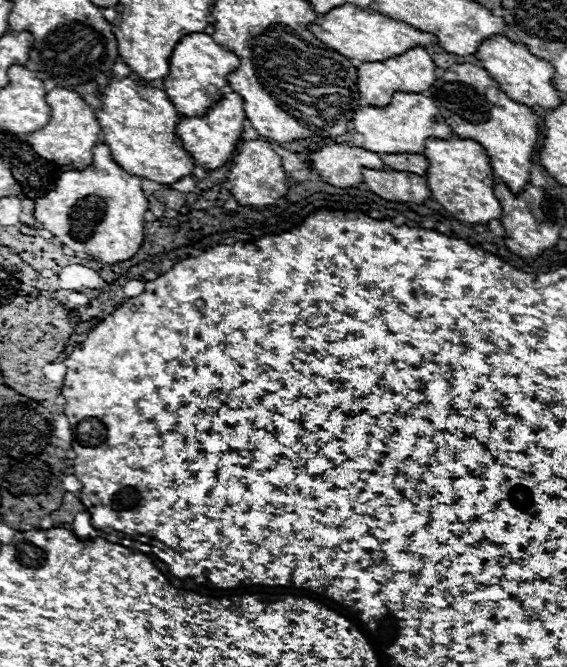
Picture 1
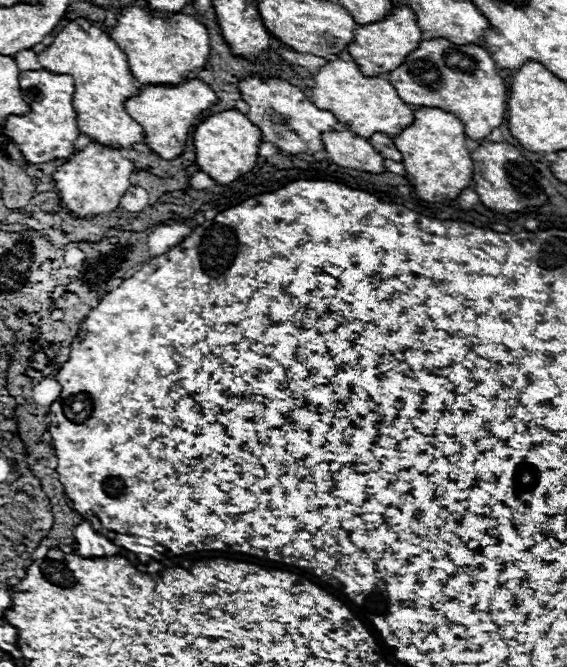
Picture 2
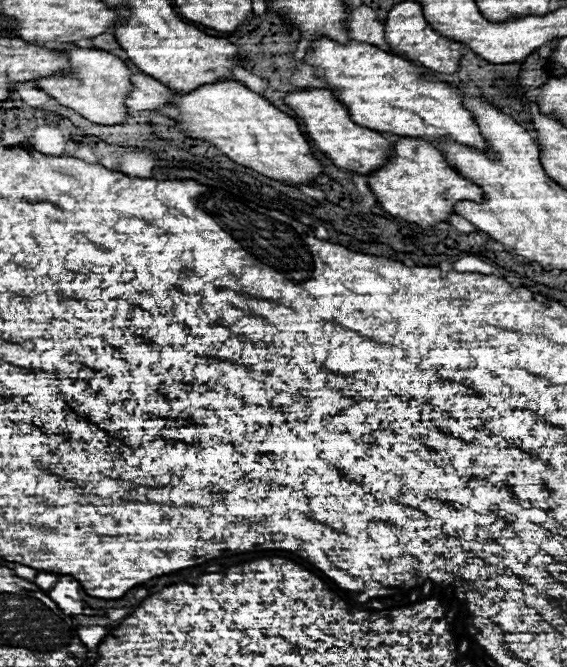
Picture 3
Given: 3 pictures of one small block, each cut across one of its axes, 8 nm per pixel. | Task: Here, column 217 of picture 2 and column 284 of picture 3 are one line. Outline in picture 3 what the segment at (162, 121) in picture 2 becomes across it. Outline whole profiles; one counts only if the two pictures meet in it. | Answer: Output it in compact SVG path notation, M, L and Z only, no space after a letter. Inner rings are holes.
M304 88L296 92L288 92L284 96L284 102L290 110L296 112L296 118L304 126L310 142L332 160L334 166L342 170L350 170L354 174L370 174L378 166L382 166L388 156L392 142L388 142L380 132L374 132L370 128L358 126L350 120L348 110L334 98L332 90L324 88Z

